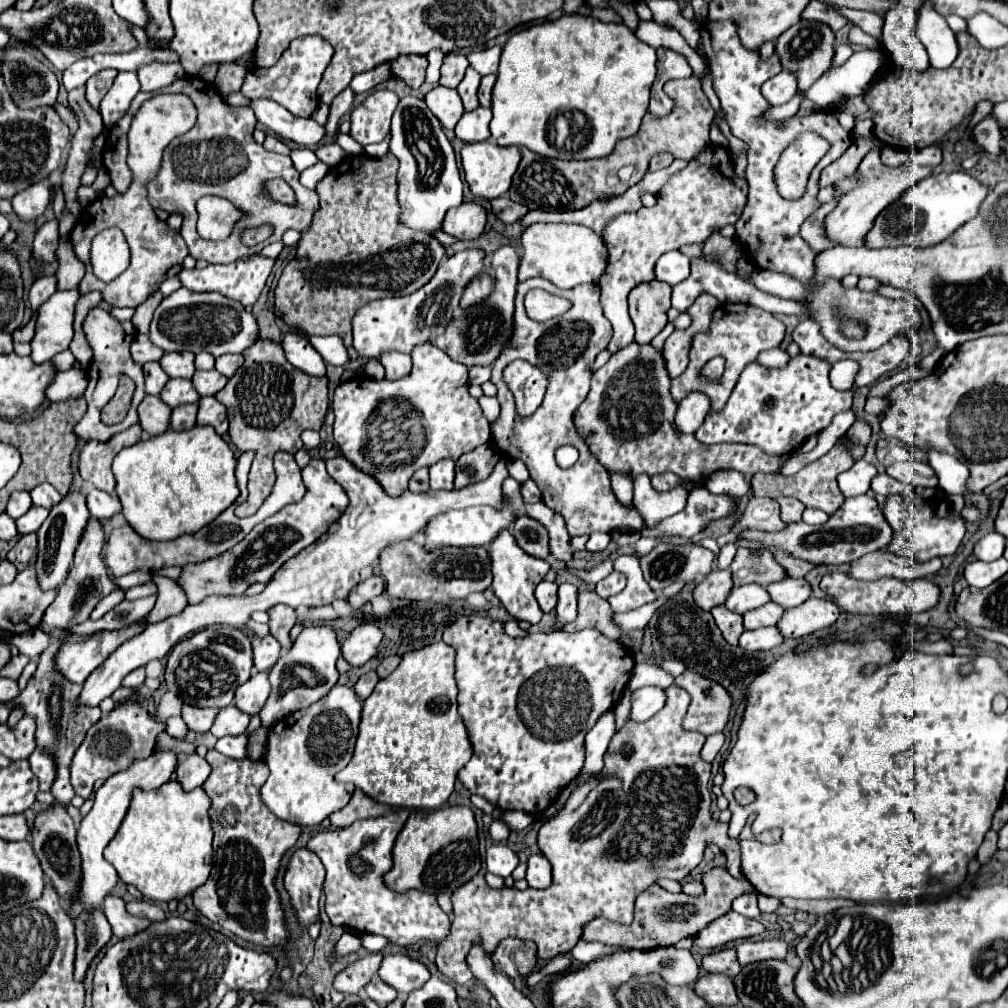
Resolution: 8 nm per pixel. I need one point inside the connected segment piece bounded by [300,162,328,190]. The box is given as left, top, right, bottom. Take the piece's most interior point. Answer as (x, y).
(311, 176)

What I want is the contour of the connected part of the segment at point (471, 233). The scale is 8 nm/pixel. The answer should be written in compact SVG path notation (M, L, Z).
M464 202L448 210L444 218L444 232L458 240L474 240L484 232L486 210L476 202Z

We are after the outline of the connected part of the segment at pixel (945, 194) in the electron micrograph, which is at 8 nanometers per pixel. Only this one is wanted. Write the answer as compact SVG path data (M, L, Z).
M940 172L932 174L916 186L910 186L902 198L892 202L884 214L878 214L874 228L866 236L870 248L884 246L912 246L928 248L950 238L960 226L978 216L980 204L988 196L988 188L972 178L968 172Z

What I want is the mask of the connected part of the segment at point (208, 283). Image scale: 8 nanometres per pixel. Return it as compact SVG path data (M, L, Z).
M252 256L248 260L236 260L232 264L208 264L204 270L192 270L192 274L180 274L178 278L182 280L182 284L188 288L188 290L194 290L194 292L220 292L232 300L238 300L240 304L244 306L250 306L258 300L264 284L266 284L266 278L270 274L274 266L274 260L272 258L266 258L266 256Z

